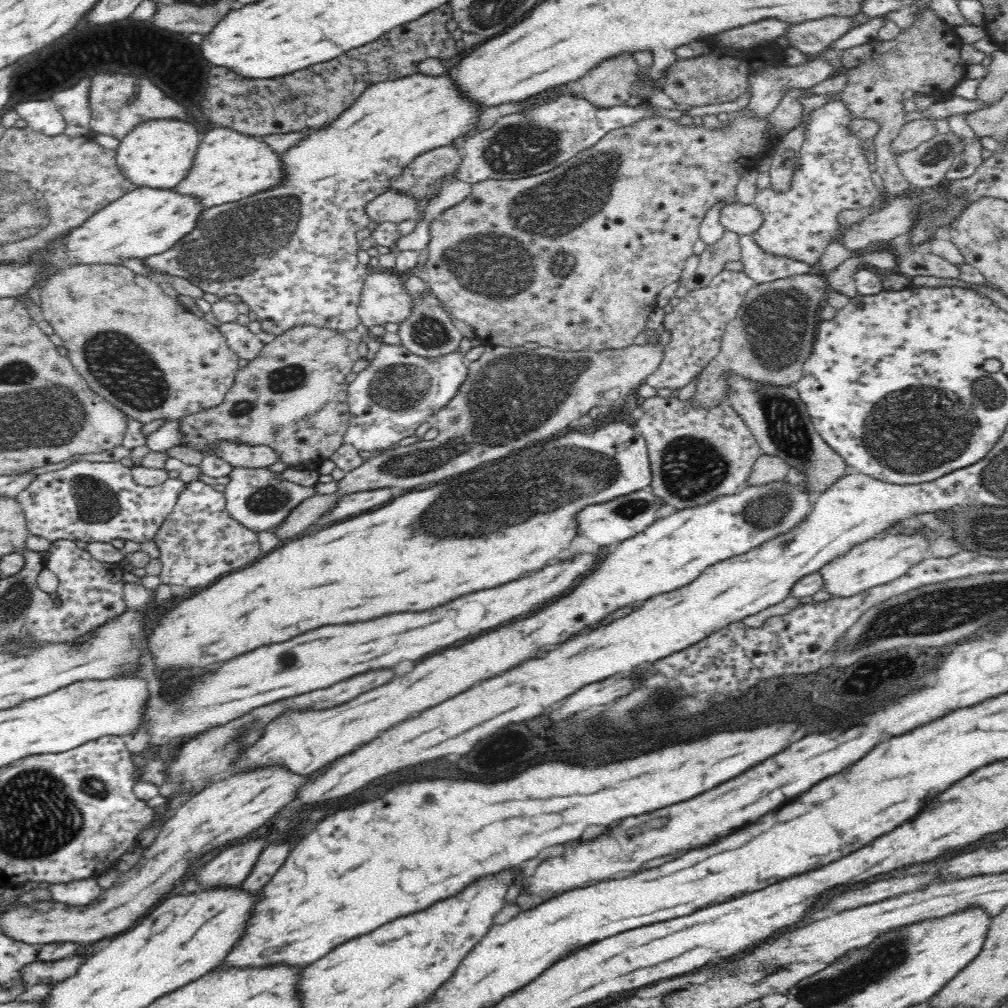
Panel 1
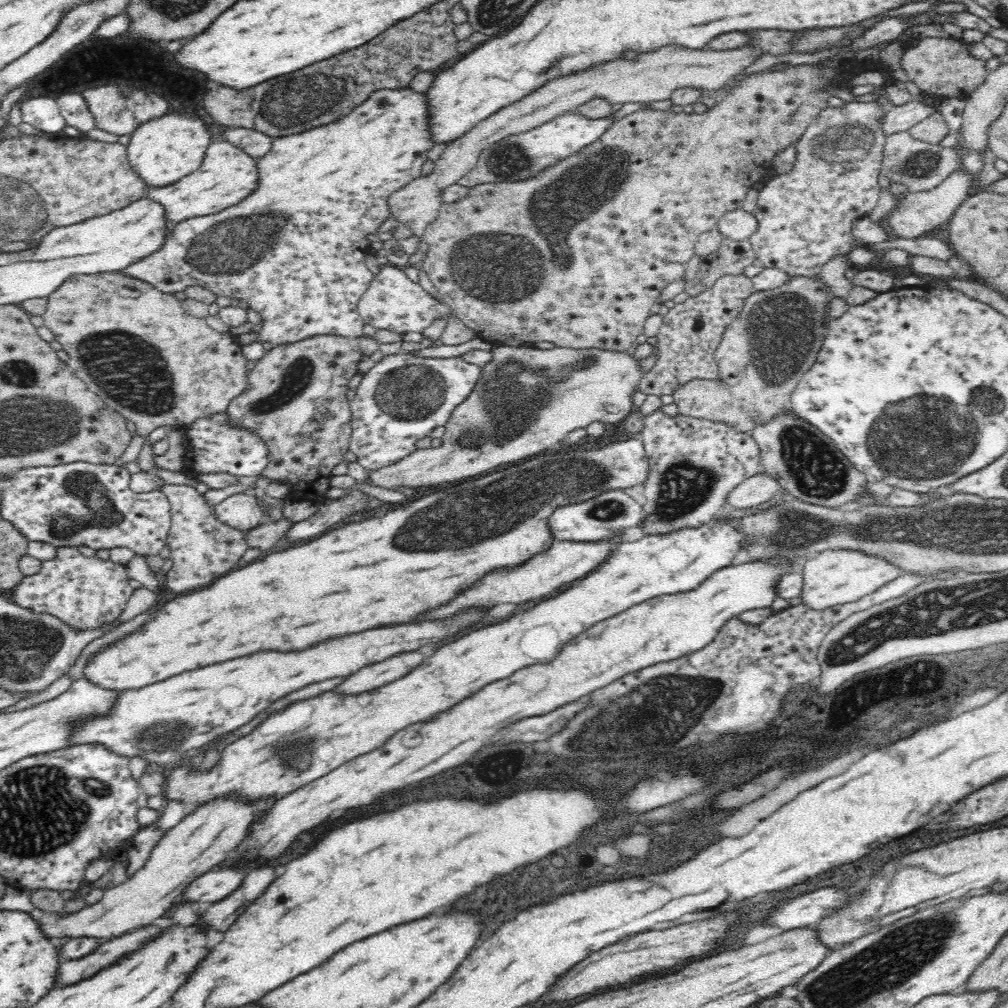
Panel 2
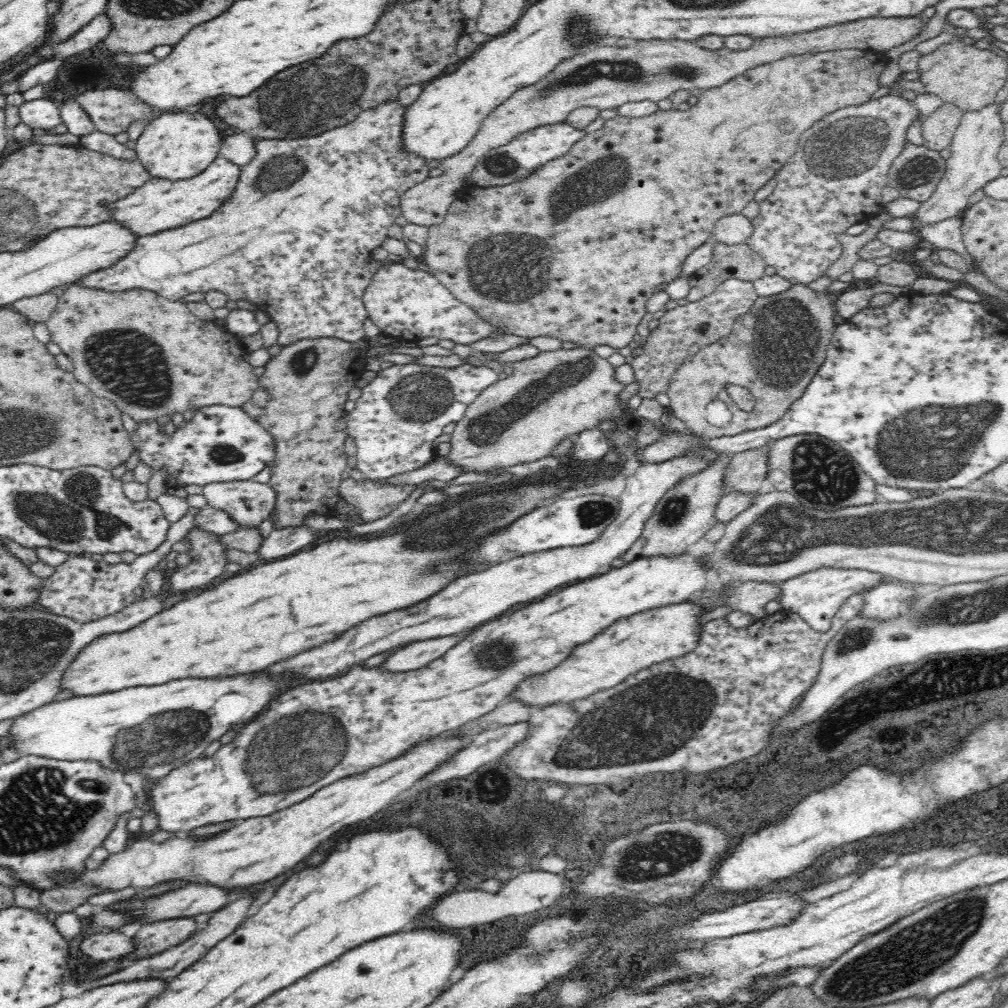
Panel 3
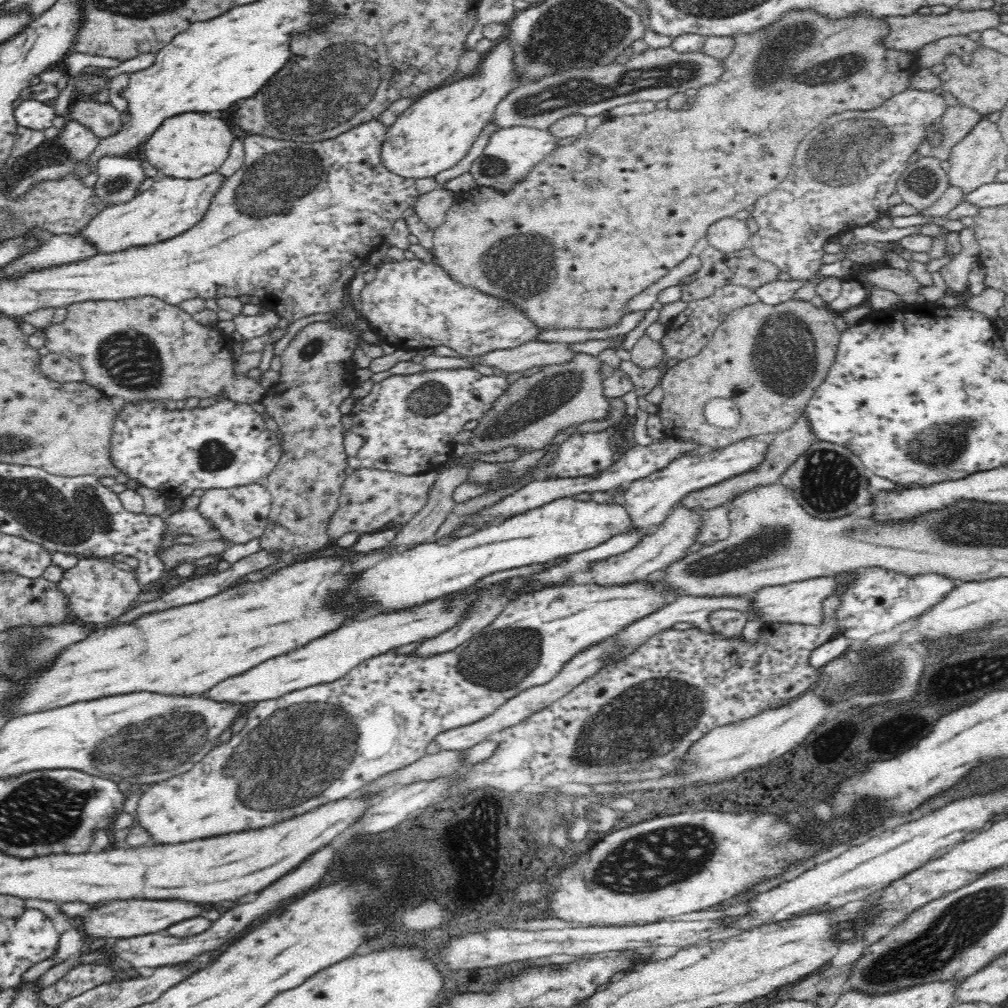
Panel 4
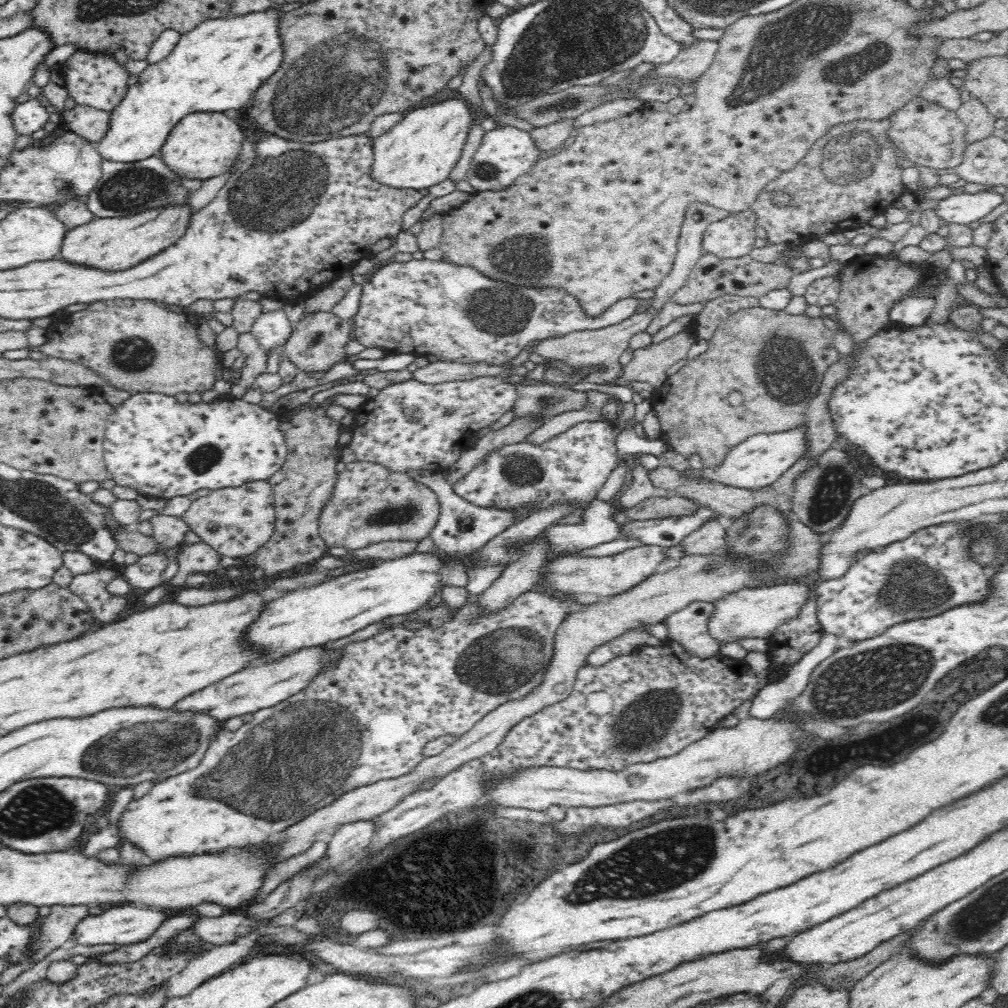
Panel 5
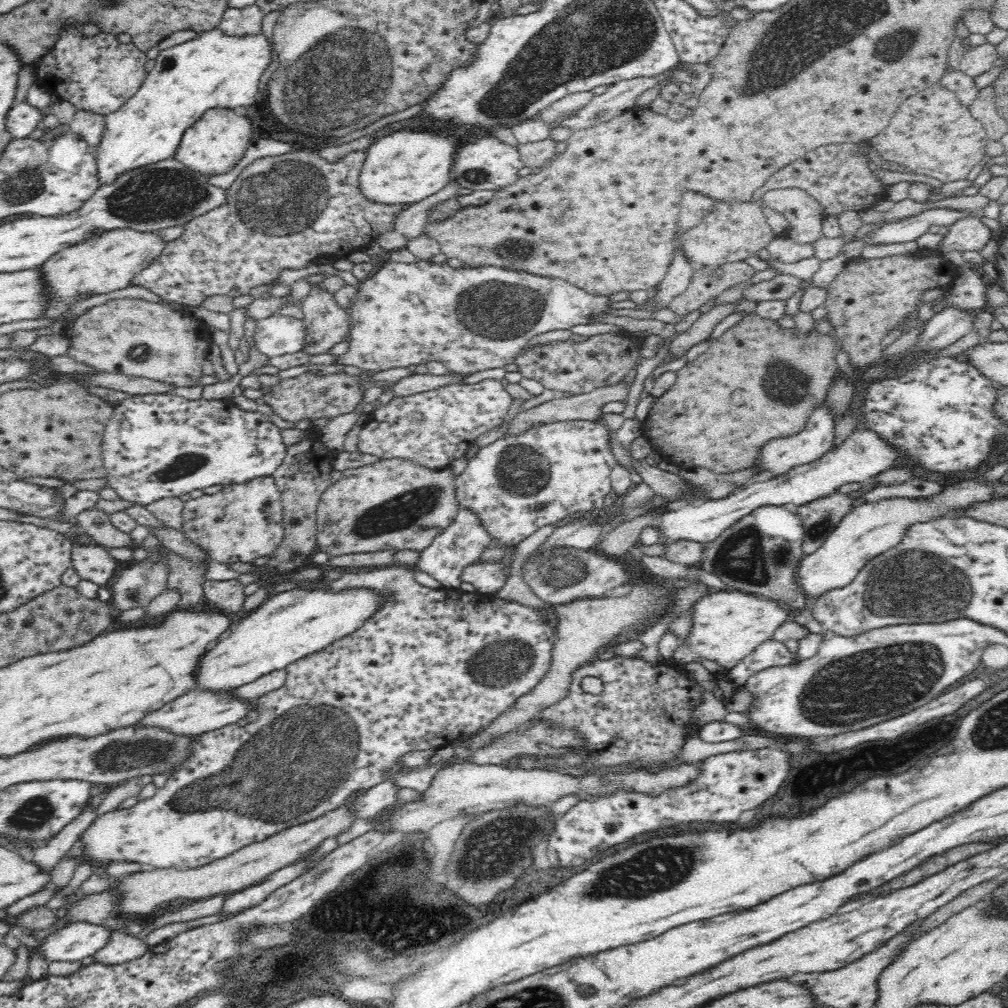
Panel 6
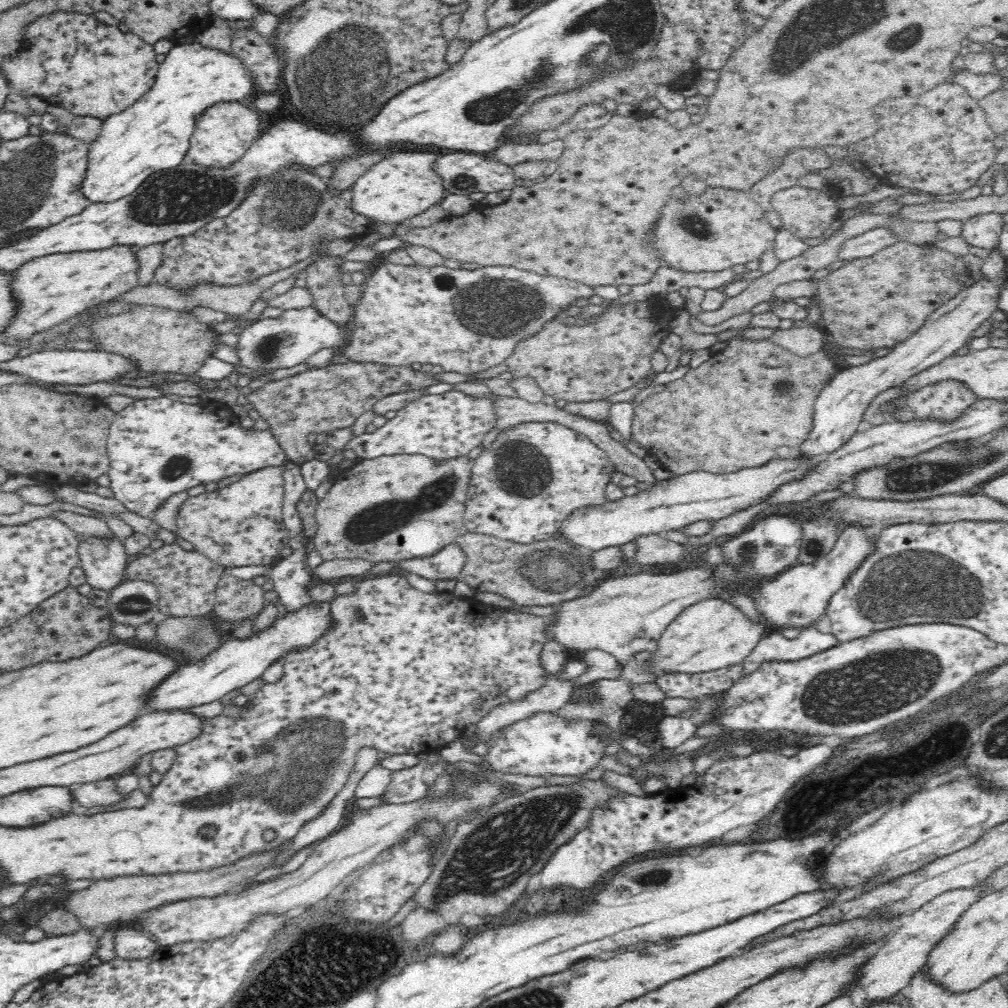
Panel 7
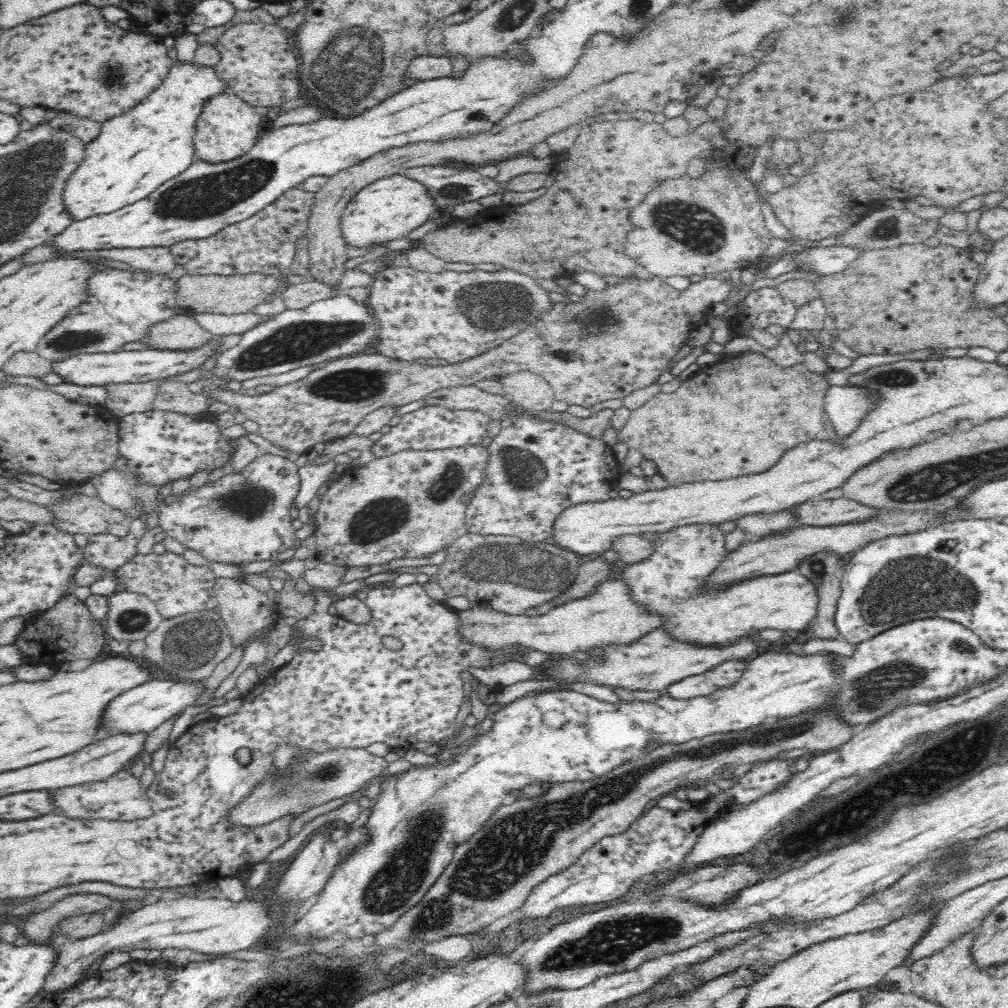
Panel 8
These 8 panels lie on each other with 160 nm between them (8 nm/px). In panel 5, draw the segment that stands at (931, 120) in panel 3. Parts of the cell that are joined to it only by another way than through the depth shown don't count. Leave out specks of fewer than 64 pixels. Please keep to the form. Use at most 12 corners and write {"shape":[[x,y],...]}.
{"shape":[[976,97],[955,111],[973,143],[997,135],[996,118]]}

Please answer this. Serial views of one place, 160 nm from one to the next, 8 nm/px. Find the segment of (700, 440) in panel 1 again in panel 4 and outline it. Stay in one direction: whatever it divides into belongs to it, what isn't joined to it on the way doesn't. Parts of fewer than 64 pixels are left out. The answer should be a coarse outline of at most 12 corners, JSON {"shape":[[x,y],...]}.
{"shape":[[674,506],[616,556],[590,562],[597,586],[646,581],[684,558],[700,514]]}

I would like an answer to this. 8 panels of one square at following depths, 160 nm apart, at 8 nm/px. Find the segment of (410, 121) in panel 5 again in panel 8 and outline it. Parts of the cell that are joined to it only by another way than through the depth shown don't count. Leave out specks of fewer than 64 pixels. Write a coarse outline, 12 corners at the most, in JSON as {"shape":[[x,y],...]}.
{"shape":[[400,173],[357,192],[341,214],[346,245],[406,238],[437,214]]}

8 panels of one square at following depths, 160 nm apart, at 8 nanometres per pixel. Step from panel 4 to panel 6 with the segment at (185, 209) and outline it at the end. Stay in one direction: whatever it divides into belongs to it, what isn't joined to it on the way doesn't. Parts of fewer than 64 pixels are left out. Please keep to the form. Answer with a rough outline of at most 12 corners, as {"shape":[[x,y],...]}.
{"shape":[[116,229],[38,267],[59,321],[81,301],[128,288],[160,256],[161,232]]}

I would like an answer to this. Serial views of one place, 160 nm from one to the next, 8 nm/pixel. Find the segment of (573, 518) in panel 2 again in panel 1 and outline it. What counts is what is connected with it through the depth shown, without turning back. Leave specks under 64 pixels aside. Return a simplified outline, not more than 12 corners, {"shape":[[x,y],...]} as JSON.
{"shape":[[648,485],[574,516],[576,536],[602,547],[666,513]]}

